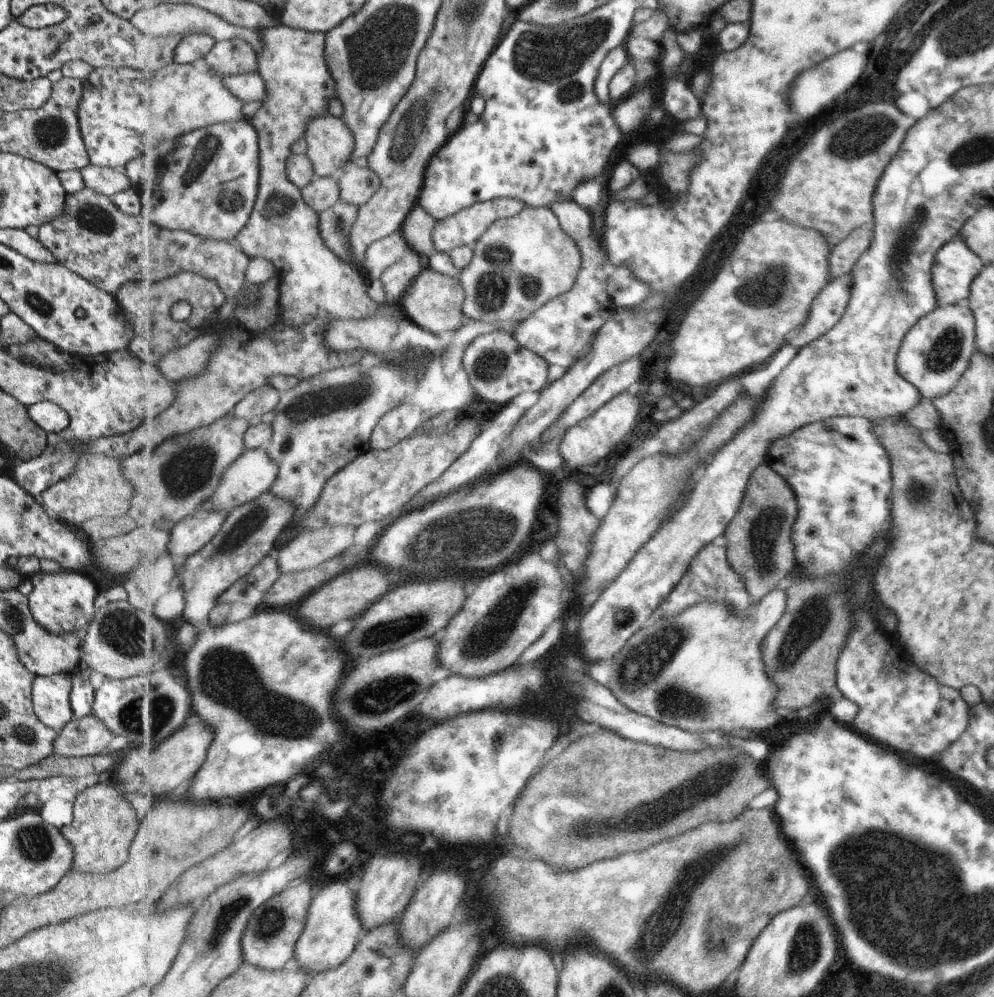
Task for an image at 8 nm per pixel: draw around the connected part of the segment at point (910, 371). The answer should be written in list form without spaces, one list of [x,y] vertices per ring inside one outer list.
[[[966,303],[950,304],[936,307],[918,321],[919,324],[915,324],[911,332],[906,332],[907,340],[902,340],[903,352],[899,352],[899,372],[907,376],[907,381],[918,389],[921,398],[931,403],[951,392],[966,372],[971,356],[977,350],[975,316]]]

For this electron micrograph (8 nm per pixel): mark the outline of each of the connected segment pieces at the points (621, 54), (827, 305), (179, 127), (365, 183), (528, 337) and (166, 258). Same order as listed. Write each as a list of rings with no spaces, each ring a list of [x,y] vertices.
[[[617,47],[609,52],[607,58],[603,61],[597,80],[595,81],[596,96],[602,105],[611,108],[610,82],[612,78],[631,60],[626,48]]]
[[[850,272],[831,279],[811,304],[806,323],[790,338],[795,348],[802,349],[826,333],[843,314],[848,302]]]
[[[170,64],[162,69],[134,69],[129,67],[99,67],[92,69],[85,78],[79,80],[81,83],[82,93],[79,97],[75,114],[78,120],[79,132],[85,152],[88,156],[88,162],[100,167],[111,167],[122,170],[124,164],[139,155],[157,155],[157,148],[163,141],[175,141],[181,135],[189,131],[200,129],[203,127],[210,127],[217,123],[232,123],[243,120],[243,102],[238,96],[235,96],[230,88],[224,83],[223,76],[219,75],[213,70],[201,71],[197,70],[193,64]]]
[[[351,161],[339,174],[337,182],[340,188],[340,200],[360,207],[362,204],[367,204],[379,190],[381,179],[368,165],[359,166]]]
[[[573,200],[557,201],[551,210],[562,221],[563,230],[577,243],[582,254],[582,267],[570,291],[544,304],[512,331],[523,346],[545,357],[548,364],[557,364],[567,370],[575,361],[588,355],[597,333],[610,319],[613,308],[607,294],[607,277],[611,276],[615,266],[609,262],[603,246],[595,238],[590,212]]]
[[[80,189],[76,193],[68,194],[65,197],[65,202],[63,203],[63,210],[59,216],[56,216],[53,220],[42,224],[38,227],[38,235],[36,236],[39,239],[39,242],[51,252],[55,257],[57,263],[61,266],[67,268],[71,272],[78,274],[81,278],[84,278],[87,282],[94,284],[97,288],[100,288],[102,291],[105,291],[107,294],[112,294],[117,287],[120,287],[123,283],[126,282],[155,282],[160,281],[161,279],[173,276],[174,274],[180,272],[193,271],[201,274],[201,276],[207,277],[208,279],[218,280],[222,291],[227,296],[239,296],[239,292],[243,290],[245,286],[245,272],[247,272],[247,267],[249,264],[249,258],[246,254],[242,254],[239,250],[235,250],[230,241],[218,241],[218,240],[205,240],[200,236],[197,236],[193,233],[188,233],[187,231],[172,231],[166,228],[161,228],[154,220],[146,221],[143,220],[139,215],[126,215],[123,214],[111,201],[108,197],[103,195],[98,195],[96,192],[93,192],[89,189]]]

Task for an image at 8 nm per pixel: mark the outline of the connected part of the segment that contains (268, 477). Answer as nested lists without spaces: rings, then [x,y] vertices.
[[[249,448],[223,473],[215,492],[201,508],[211,509],[228,515],[237,507],[247,504],[259,496],[269,492],[271,485],[277,480],[278,464],[268,455],[265,448]]]

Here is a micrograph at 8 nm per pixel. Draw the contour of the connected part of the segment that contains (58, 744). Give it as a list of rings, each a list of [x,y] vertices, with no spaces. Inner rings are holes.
[[[93,714],[80,719],[72,718],[56,733],[51,743],[52,752],[68,759],[90,757],[106,752],[114,736]]]

